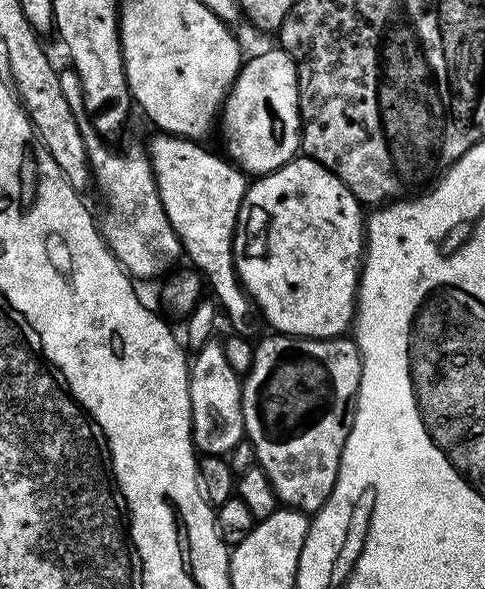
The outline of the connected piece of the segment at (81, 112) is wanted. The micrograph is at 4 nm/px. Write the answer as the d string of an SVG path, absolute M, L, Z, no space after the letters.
M59 72L60 87L64 91L64 99L68 107L75 109L80 131L84 135L86 150L90 156L90 168L96 171L96 177L102 180L108 196L114 200L114 209L103 221L100 221L100 235L110 246L118 262L131 278L139 282L149 277L158 277L165 269L170 269L183 256L182 243L168 215L164 211L164 203L160 199L154 184L154 170L150 167L149 156L145 152L130 153L126 158L117 157L110 149L105 149L103 138L94 130L90 122L90 114L84 109L82 85L73 72Z

